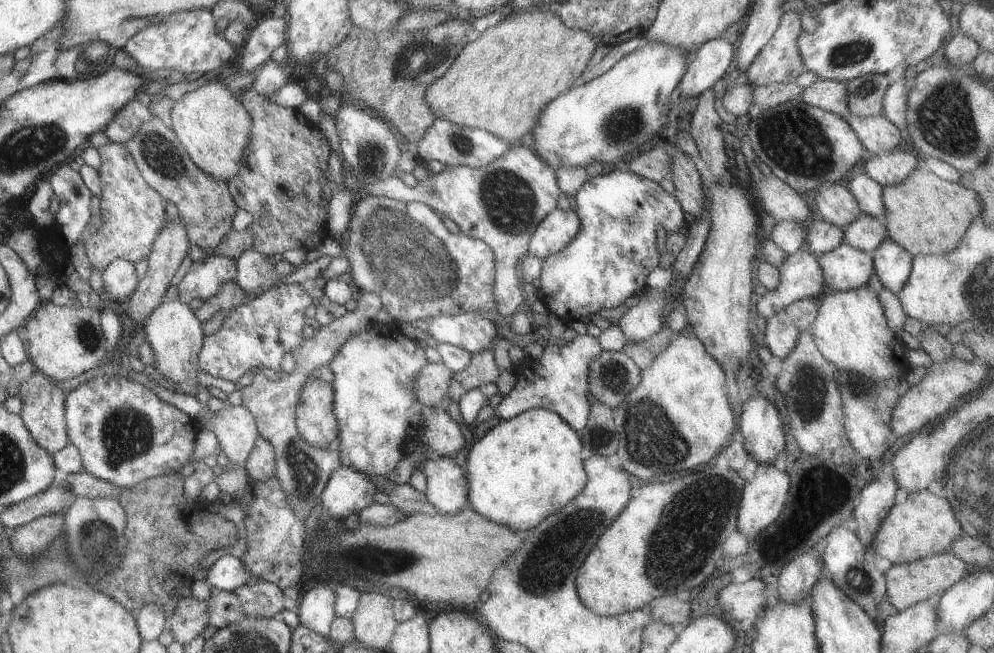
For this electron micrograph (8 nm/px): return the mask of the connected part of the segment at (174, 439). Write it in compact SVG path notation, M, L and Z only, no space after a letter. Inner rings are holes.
M119 371L110 376L97 375L67 392L64 397L64 423L68 442L77 447L85 473L106 480L120 490L151 477L175 474L195 458L192 448L198 429L196 421L177 410L176 406L161 402L152 390L142 384L124 379Z

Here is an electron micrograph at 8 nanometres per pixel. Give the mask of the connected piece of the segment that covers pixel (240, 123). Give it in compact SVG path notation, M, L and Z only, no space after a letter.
M221 78L208 80L174 101L170 120L172 131L193 164L214 179L228 182L235 176L242 152L250 141L252 120L241 106L239 97L224 86Z

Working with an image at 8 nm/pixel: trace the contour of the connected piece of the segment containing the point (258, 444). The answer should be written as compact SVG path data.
M257 437L243 464L246 473L262 483L274 476L276 468L273 461L273 449L264 438Z

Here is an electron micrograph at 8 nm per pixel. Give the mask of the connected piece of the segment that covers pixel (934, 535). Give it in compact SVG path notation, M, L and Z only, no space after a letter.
M923 489L908 494L901 504L894 504L886 512L878 529L872 535L870 548L879 558L886 558L891 564L899 564L945 553L951 543L963 534L948 500L944 496L938 497Z

